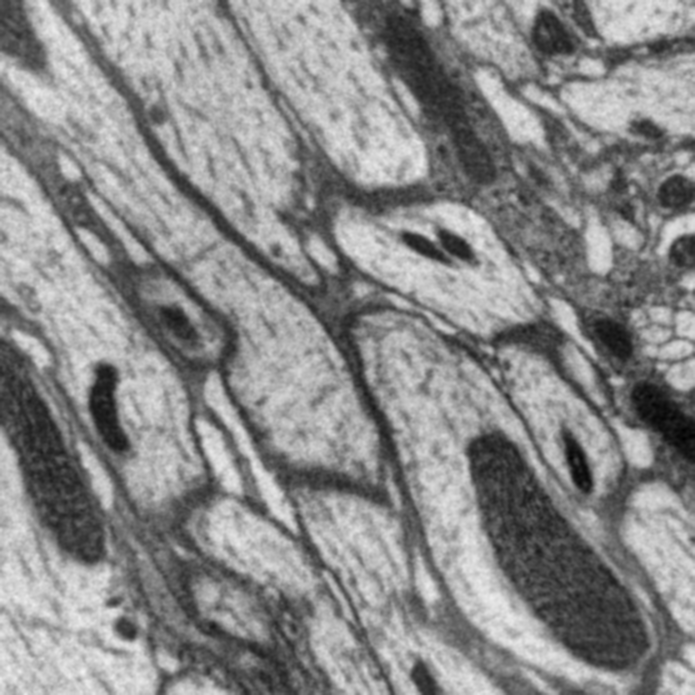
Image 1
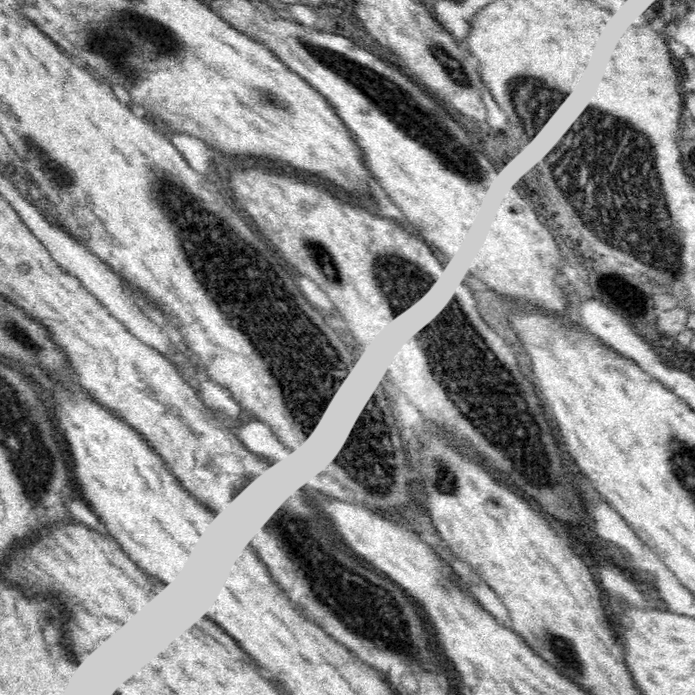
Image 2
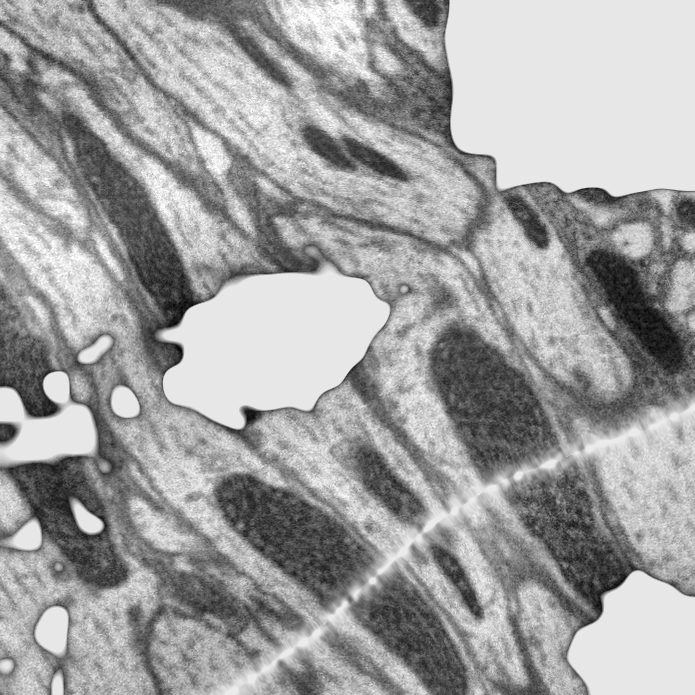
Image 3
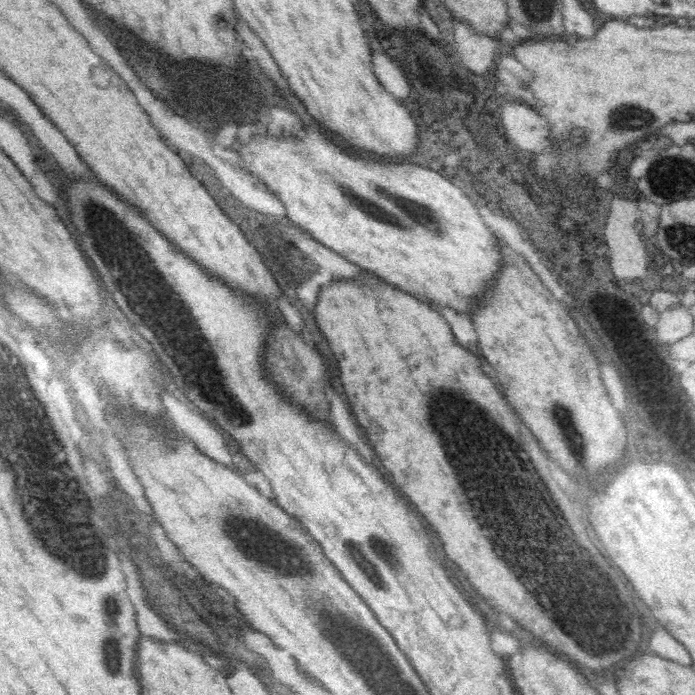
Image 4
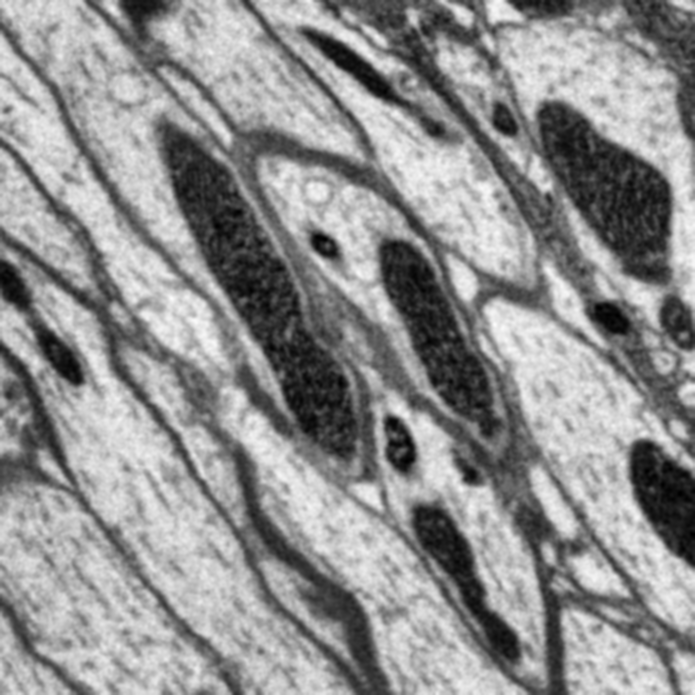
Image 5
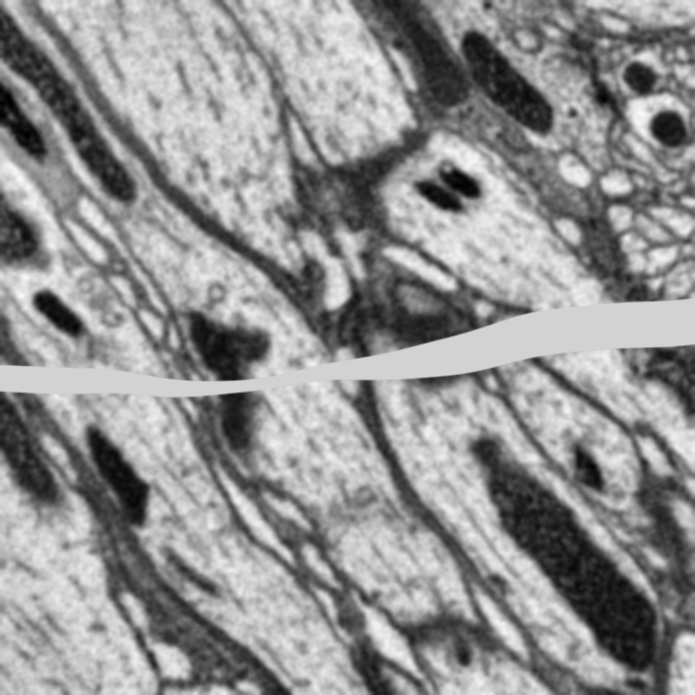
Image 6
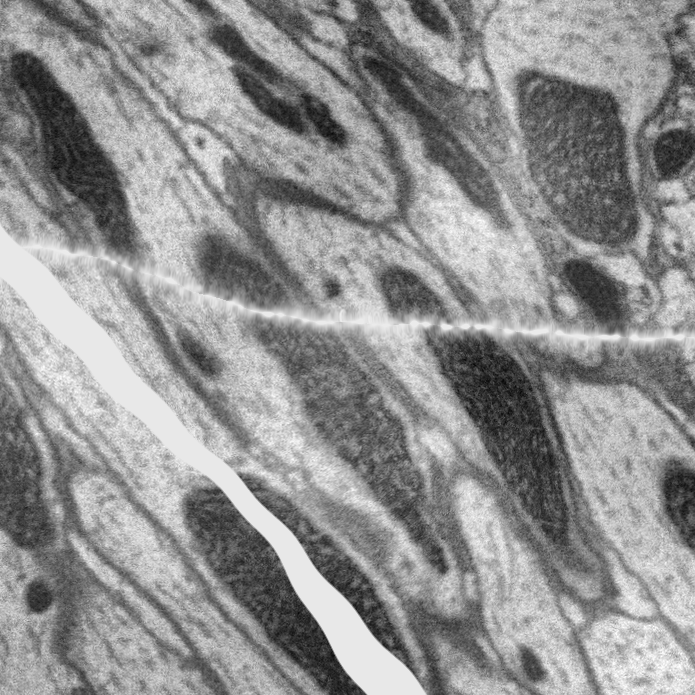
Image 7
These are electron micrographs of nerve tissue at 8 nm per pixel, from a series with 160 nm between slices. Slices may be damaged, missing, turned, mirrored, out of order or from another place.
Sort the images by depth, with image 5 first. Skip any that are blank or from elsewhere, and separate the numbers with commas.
5, 2, 7, 3, 4, 1, 6

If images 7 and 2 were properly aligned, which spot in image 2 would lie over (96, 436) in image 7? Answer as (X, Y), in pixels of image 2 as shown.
(125, 431)

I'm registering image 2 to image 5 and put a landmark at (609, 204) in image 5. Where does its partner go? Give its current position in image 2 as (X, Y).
(592, 167)

